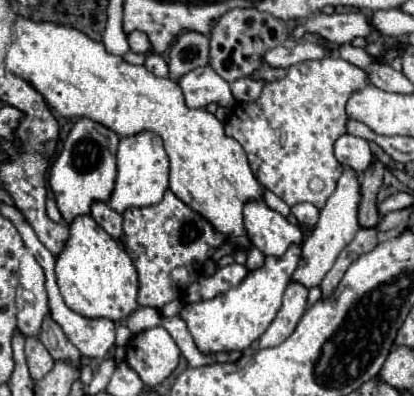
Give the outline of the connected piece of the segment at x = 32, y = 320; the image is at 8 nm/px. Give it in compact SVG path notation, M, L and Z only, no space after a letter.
M25 253L19 267L19 287L17 287L17 329L23 337L37 337L41 331L43 317L49 313L45 275L41 265L31 253Z

